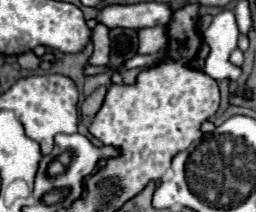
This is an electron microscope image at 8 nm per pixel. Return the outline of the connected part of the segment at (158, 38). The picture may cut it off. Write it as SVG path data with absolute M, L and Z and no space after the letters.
M160 26L142 28L138 32L138 36L140 36L140 46L138 46L140 54L154 54L154 52L158 52L168 42L166 28L160 28Z

